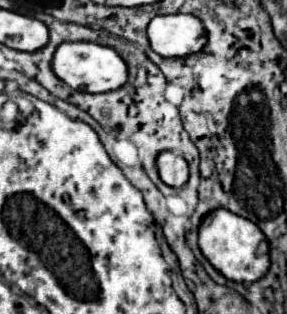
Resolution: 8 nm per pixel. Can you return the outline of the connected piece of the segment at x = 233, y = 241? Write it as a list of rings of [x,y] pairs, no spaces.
[[[217,209],[203,219],[199,227],[199,247],[209,263],[229,281],[253,283],[269,269],[269,243],[263,231],[249,219],[239,217],[227,209]]]

